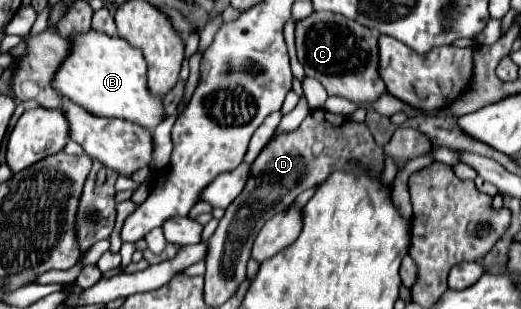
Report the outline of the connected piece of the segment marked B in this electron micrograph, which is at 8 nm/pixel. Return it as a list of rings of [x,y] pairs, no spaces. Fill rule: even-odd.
[[[94,30],[76,36],[72,46],[70,56],[64,60],[52,82],[58,92],[88,112],[94,112],[94,116],[122,116],[122,120],[142,124],[142,128],[150,130],[166,118],[164,100],[154,96],[146,84],[148,64],[138,48],[118,36],[106,36]]]

